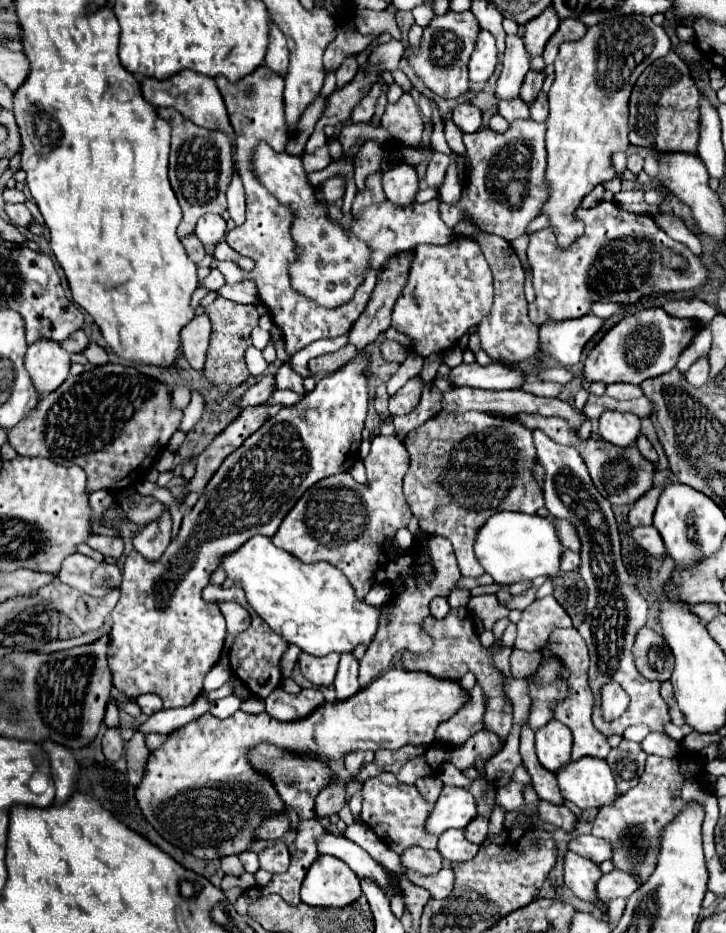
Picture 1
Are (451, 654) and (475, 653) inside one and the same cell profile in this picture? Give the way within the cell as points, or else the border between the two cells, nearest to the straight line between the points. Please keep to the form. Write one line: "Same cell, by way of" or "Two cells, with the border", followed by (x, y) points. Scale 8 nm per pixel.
Same cell, by way of (463, 648)

